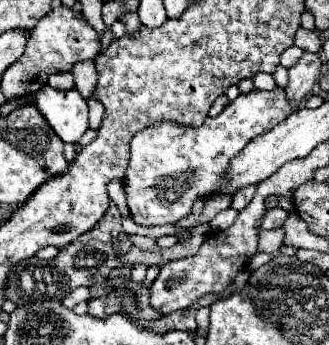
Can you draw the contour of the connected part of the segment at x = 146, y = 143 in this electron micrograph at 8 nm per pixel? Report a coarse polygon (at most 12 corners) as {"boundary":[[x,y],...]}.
{"boundary":[[252,90],[198,128],[134,134],[136,224],[176,224],[254,136],[298,110]]}

